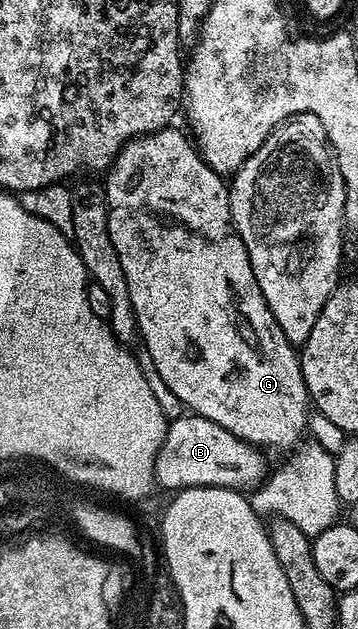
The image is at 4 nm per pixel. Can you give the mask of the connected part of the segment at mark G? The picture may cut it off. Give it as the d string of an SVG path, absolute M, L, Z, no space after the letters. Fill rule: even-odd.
M168 126L150 132L148 136L138 136L137 139L130 140L128 144L123 145L106 173L108 176L107 184L105 183L105 200L109 214L109 238L113 238L113 250L117 250L117 258L121 258L125 282L129 282L129 299L133 302L133 310L139 323L142 347L147 347L147 352L151 355L151 364L155 367L160 382L187 407L184 409L190 410L196 416L209 418L209 422L217 422L217 426L225 426L229 434L250 444L268 444L271 448L294 449L304 439L309 419L309 397L305 378L301 374L296 345L291 344L289 338L285 338L281 326L277 326L277 318L273 318L273 310L269 310L269 302L265 302L265 294L261 294L261 286L257 286L257 278L253 274L245 242L241 242L241 238L235 233L231 221L228 181L203 161L198 147L189 139L188 133L184 132L178 132L175 126Z

